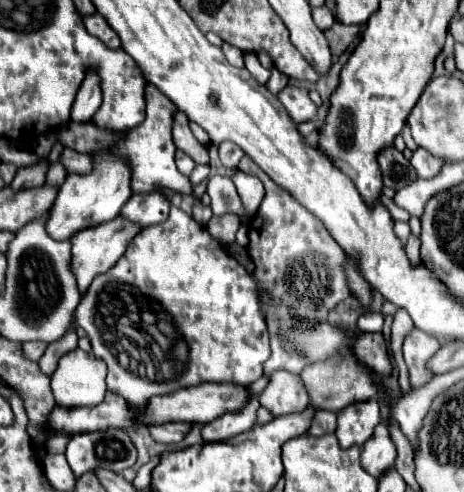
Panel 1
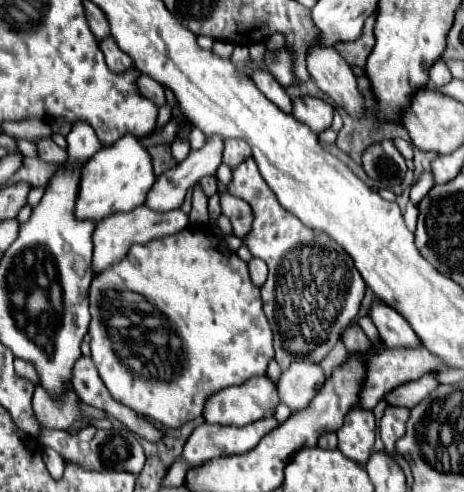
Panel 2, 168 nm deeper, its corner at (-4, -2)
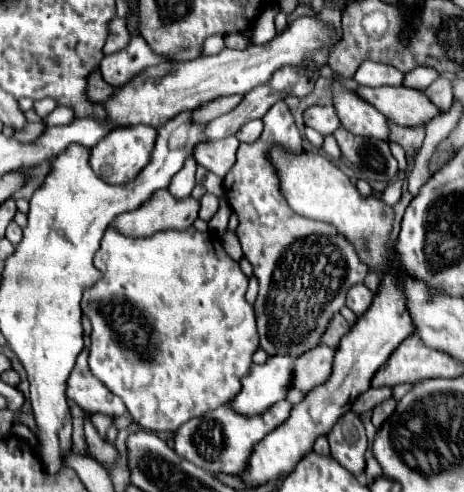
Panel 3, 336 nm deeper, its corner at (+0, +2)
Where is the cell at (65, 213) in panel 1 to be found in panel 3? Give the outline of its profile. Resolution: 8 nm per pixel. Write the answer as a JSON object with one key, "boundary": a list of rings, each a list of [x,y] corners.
{"boundary":[[[148,125],[114,129],[102,141],[98,141],[98,145],[90,149],[90,167],[102,181],[110,185],[126,185],[134,181],[140,175],[140,171],[150,163],[154,143],[156,143],[156,131],[150,129]]]}

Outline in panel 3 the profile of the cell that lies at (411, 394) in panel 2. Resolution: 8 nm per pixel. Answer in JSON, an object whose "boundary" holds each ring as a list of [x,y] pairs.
{"boundary":[[[380,387],[380,389],[368,389],[366,393],[362,393],[354,405],[352,405],[352,411],[356,413],[364,413],[368,409],[374,409],[376,405],[380,405],[382,401],[390,399],[392,397],[392,389],[390,387]]]}

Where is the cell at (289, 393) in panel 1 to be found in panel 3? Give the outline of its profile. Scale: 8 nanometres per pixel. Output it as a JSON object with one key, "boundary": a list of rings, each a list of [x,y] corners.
{"boundary":[[[316,345],[314,349],[296,357],[292,371],[292,387],[300,389],[302,393],[308,393],[314,387],[322,385],[330,377],[332,359],[334,349],[330,349],[328,345]]]}

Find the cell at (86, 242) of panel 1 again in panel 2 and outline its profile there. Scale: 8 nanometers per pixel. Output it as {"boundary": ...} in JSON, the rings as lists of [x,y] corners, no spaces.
{"boundary":[[[138,205],[138,209],[132,209],[130,213],[114,213],[102,221],[98,221],[96,231],[94,231],[94,273],[106,269],[108,265],[120,261],[126,257],[128,249],[134,243],[146,243],[164,235],[172,235],[182,231],[182,227],[188,225],[188,215],[182,209],[172,209],[172,211],[152,211],[146,205]]]}

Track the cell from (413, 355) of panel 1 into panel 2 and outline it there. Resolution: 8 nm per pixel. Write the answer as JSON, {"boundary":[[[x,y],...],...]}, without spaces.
{"boundary":[[[382,301],[372,303],[368,317],[376,325],[386,347],[422,347],[408,321],[398,311],[384,305]]]}

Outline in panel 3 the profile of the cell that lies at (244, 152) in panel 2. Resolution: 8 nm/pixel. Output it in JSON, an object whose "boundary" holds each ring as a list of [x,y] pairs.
{"boundary":[[[256,119],[256,121],[250,121],[246,125],[242,125],[242,129],[236,133],[236,139],[240,143],[254,143],[262,133],[262,121]]]}

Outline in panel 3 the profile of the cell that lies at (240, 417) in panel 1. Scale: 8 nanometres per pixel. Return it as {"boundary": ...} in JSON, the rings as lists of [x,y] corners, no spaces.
{"boundary":[[[278,401],[266,413],[246,417],[246,415],[234,413],[228,405],[222,405],[210,413],[204,413],[202,417],[196,417],[196,419],[188,421],[186,425],[182,425],[182,429],[178,429],[176,439],[174,439],[174,451],[182,459],[186,459],[206,471],[238,475],[246,467],[246,459],[248,459],[254,443],[258,443],[266,433],[276,429],[280,423],[284,423],[290,415],[290,409],[292,409],[290,403]]]}

